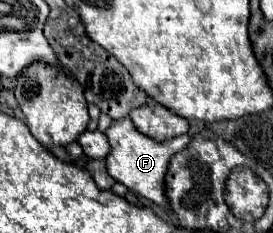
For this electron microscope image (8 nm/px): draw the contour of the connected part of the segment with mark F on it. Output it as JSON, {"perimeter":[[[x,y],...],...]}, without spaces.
{"perimeter":[[[122,119],[122,121],[114,121],[110,125],[110,129],[106,131],[106,137],[112,147],[108,161],[106,161],[110,175],[116,181],[120,181],[122,185],[126,185],[130,191],[134,191],[136,195],[152,201],[154,205],[158,205],[164,211],[170,211],[168,197],[166,197],[168,165],[176,153],[180,153],[184,147],[188,147],[190,135],[180,135],[176,139],[168,139],[166,143],[156,143],[156,141],[148,139],[146,135],[140,135],[136,131],[136,127],[132,127],[130,119]]]}

